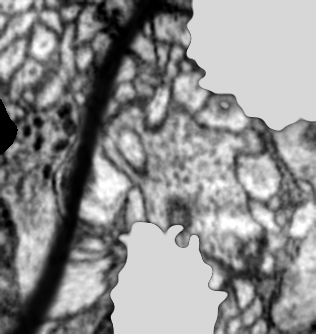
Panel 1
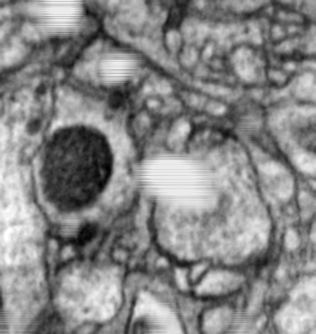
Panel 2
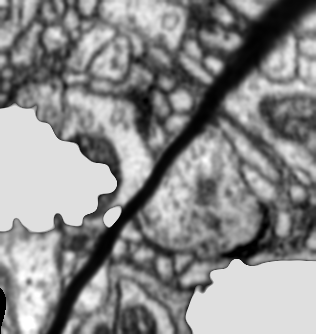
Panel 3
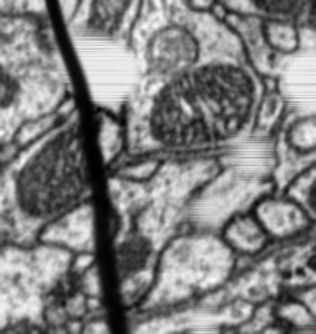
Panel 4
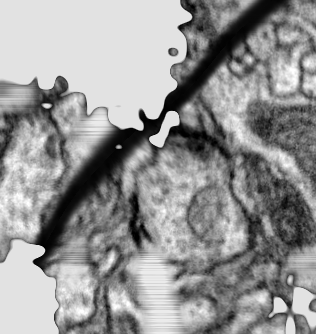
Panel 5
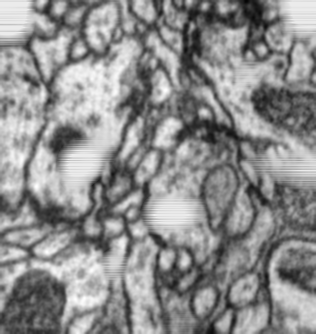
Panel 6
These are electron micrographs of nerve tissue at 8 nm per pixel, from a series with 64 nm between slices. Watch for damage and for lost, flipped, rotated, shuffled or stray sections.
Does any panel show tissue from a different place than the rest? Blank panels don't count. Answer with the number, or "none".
4

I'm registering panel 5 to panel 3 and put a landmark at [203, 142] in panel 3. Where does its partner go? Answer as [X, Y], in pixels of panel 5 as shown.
[199, 160]

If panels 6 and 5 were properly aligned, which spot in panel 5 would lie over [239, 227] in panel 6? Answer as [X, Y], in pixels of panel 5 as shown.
[230, 246]

